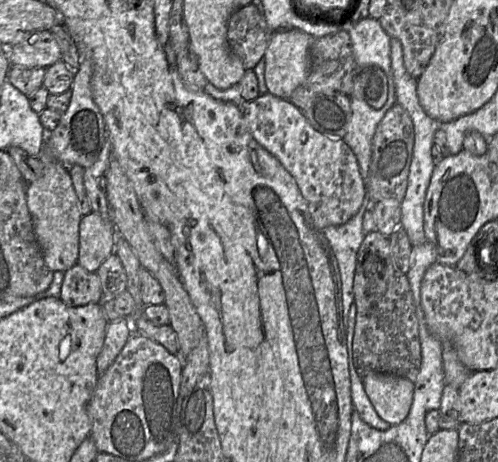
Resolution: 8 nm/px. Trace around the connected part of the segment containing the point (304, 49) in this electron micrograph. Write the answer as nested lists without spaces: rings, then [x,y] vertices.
[[[298,29],[272,32],[269,46],[264,55],[265,82],[268,93],[282,99],[289,99],[293,92],[306,81],[310,72],[310,48],[314,38]]]

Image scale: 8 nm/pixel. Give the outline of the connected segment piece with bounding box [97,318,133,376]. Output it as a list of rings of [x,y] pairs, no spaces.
[[[130,318],[109,321],[102,350],[97,358],[97,374],[103,375],[115,361],[132,333]]]

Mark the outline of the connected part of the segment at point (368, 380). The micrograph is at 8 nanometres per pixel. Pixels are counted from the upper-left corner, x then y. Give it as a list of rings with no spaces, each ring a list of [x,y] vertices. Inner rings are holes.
[[[378,372],[362,377],[364,390],[381,419],[391,426],[403,422],[410,411],[414,383],[407,378]]]

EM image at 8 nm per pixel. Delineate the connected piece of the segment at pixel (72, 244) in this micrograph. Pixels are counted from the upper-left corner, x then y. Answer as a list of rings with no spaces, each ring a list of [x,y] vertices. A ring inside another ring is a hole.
[[[46,141],[39,159],[43,164],[41,176],[31,183],[26,183],[27,207],[45,264],[53,272],[65,272],[77,264],[82,215],[68,168],[54,157]]]

